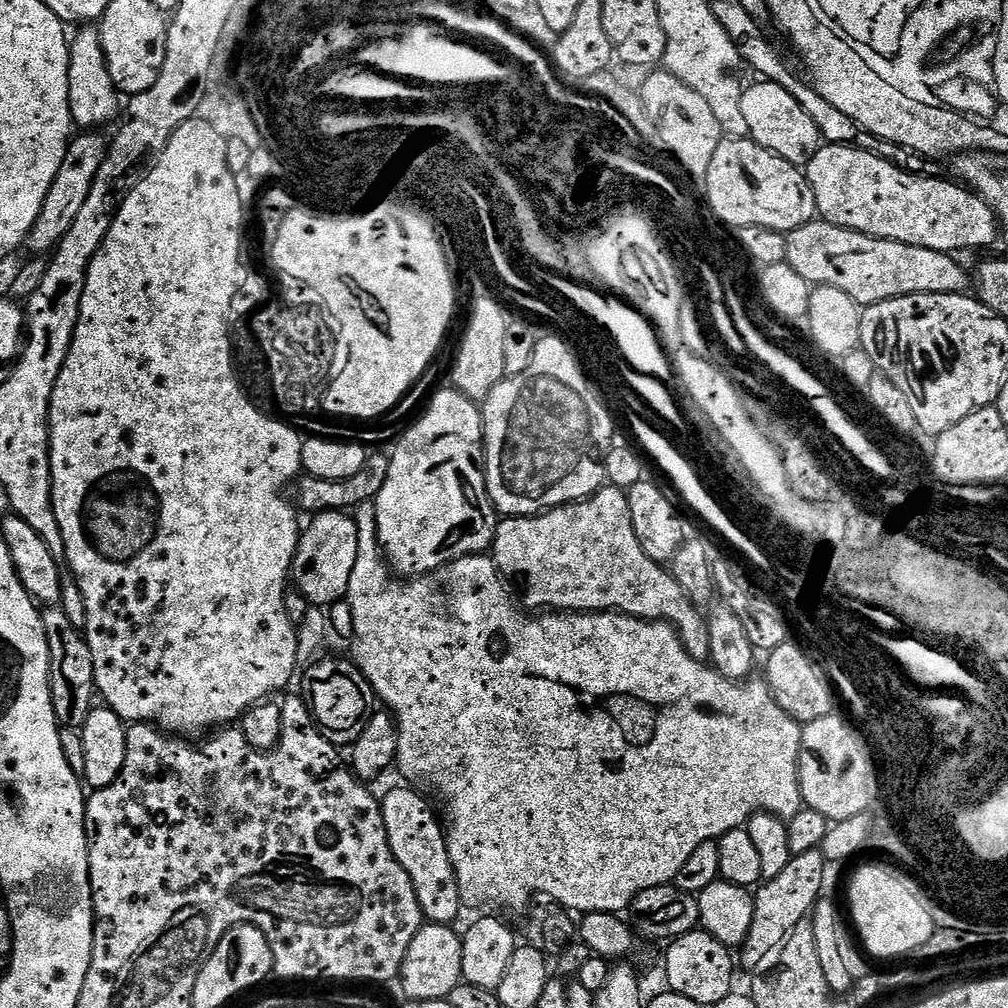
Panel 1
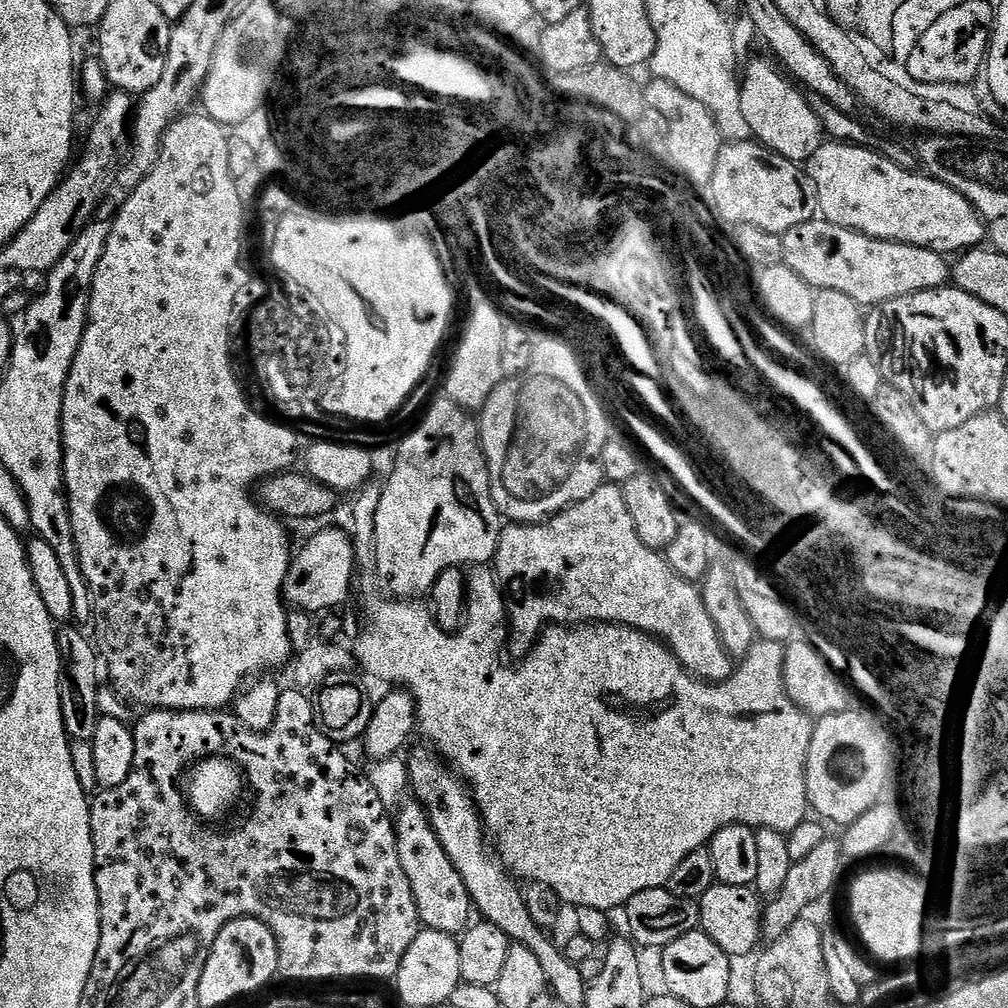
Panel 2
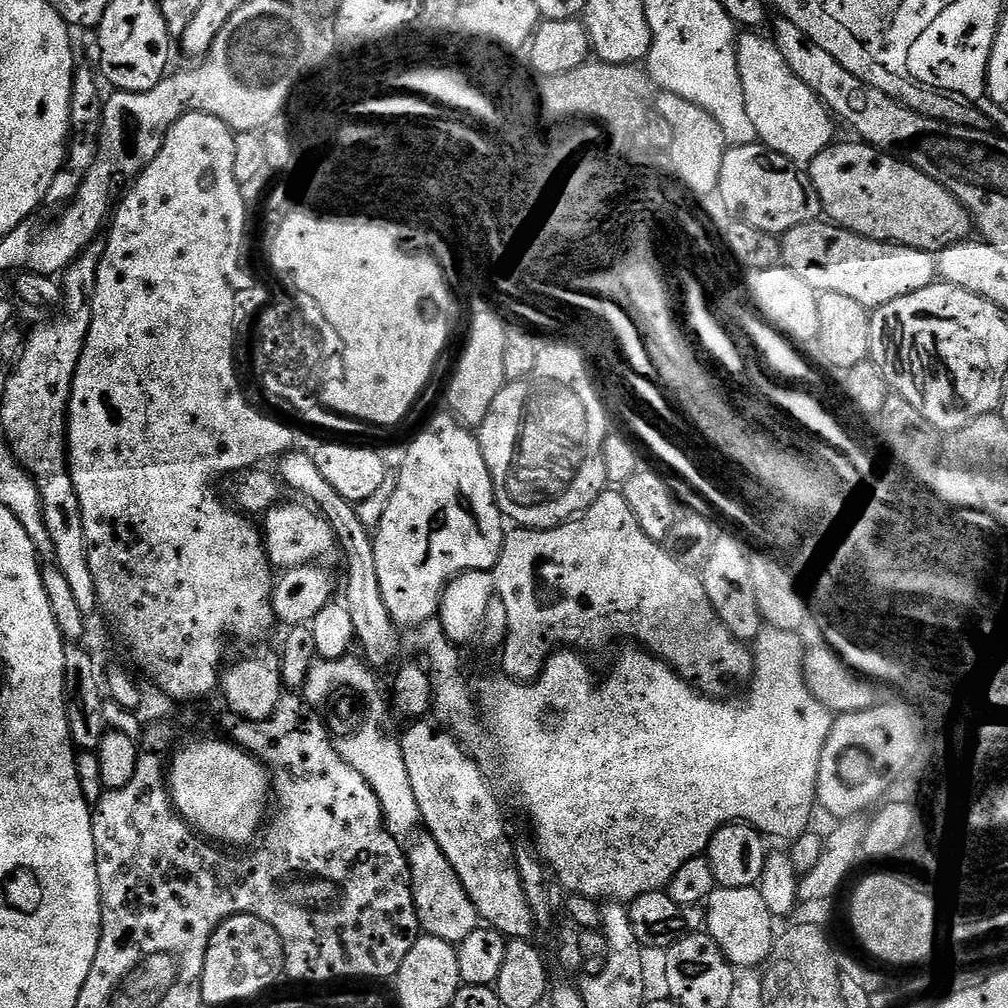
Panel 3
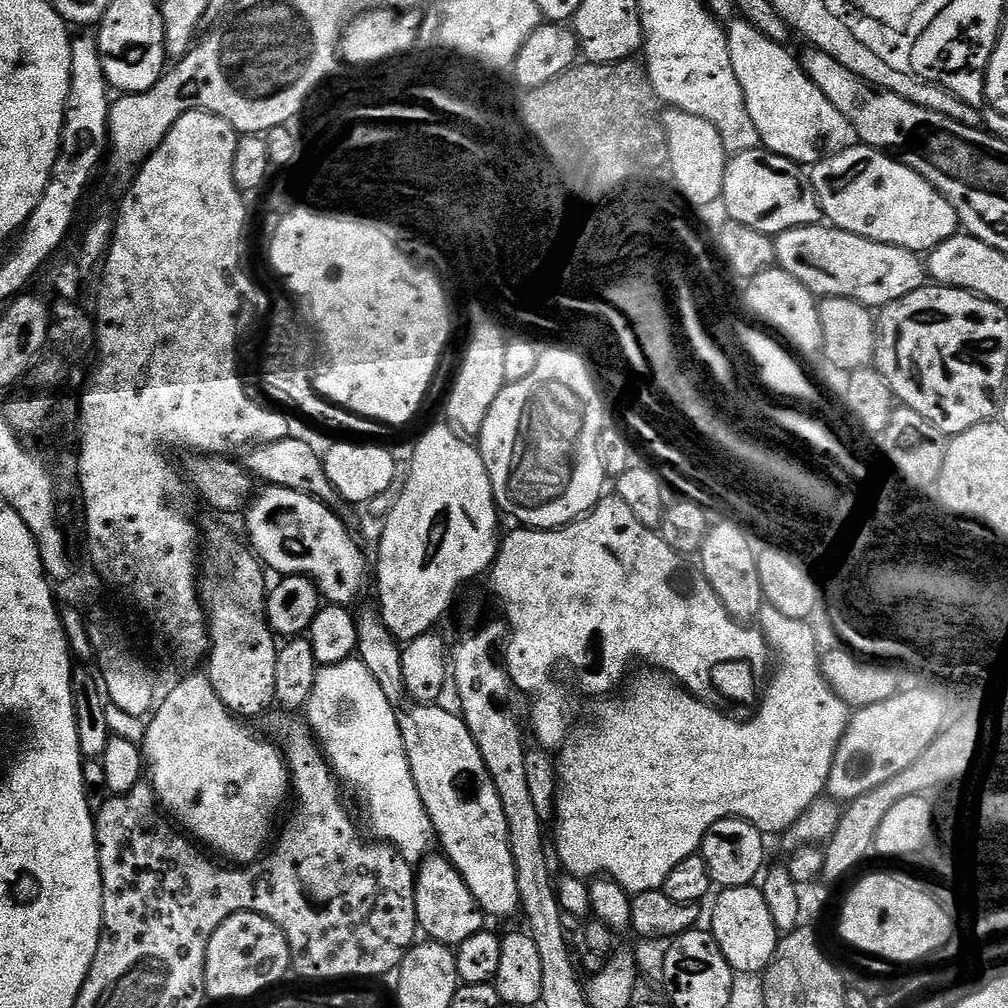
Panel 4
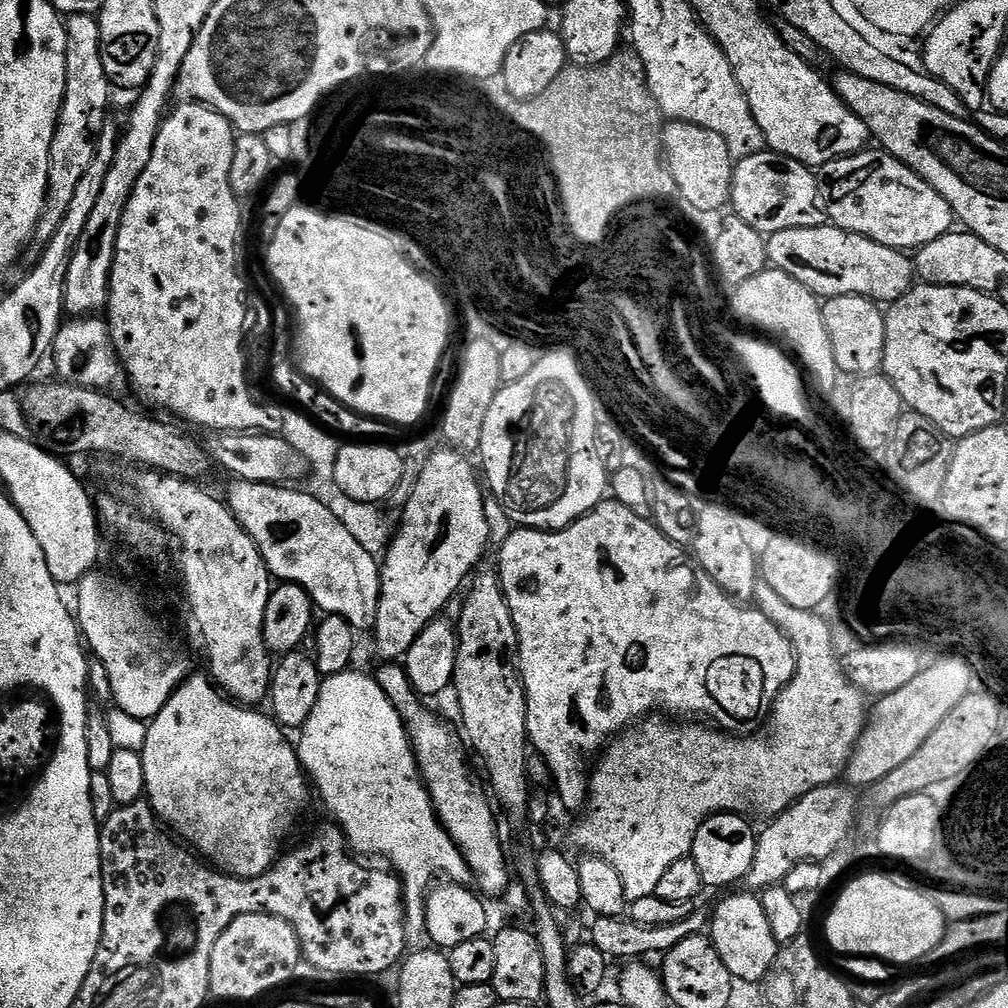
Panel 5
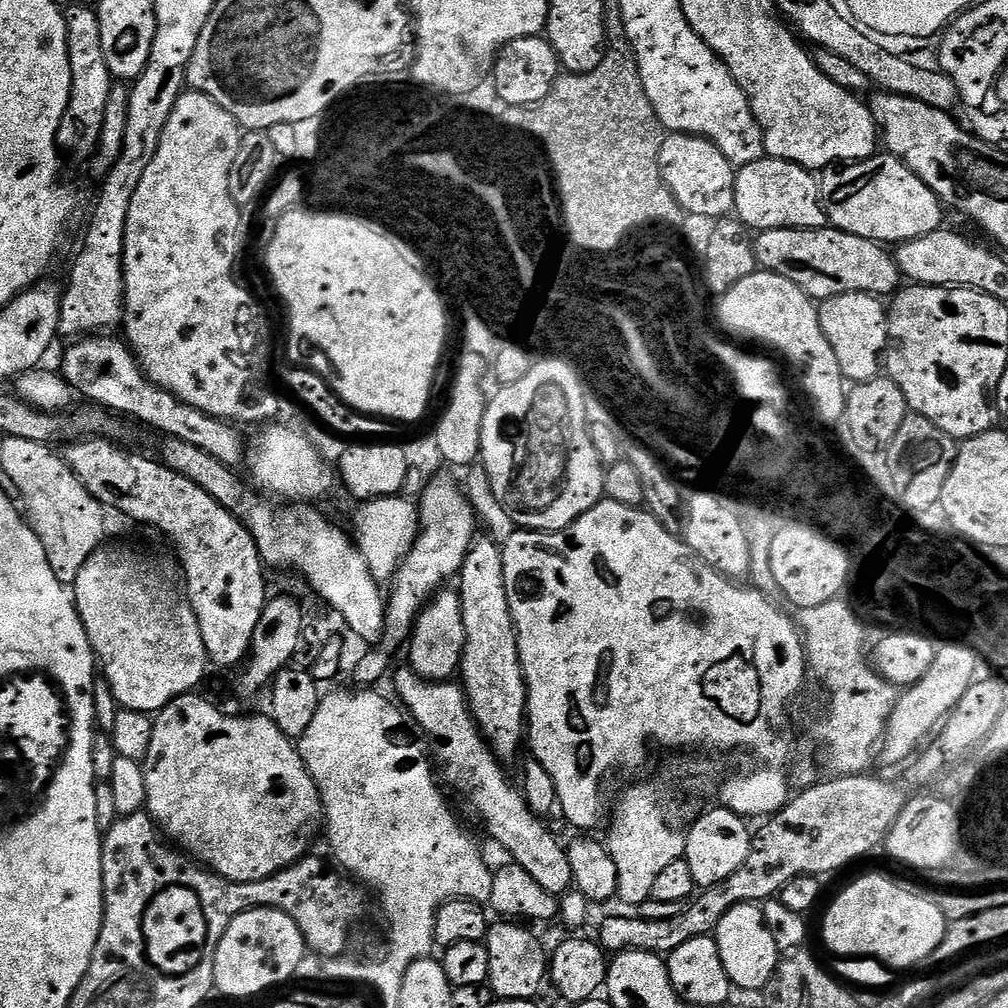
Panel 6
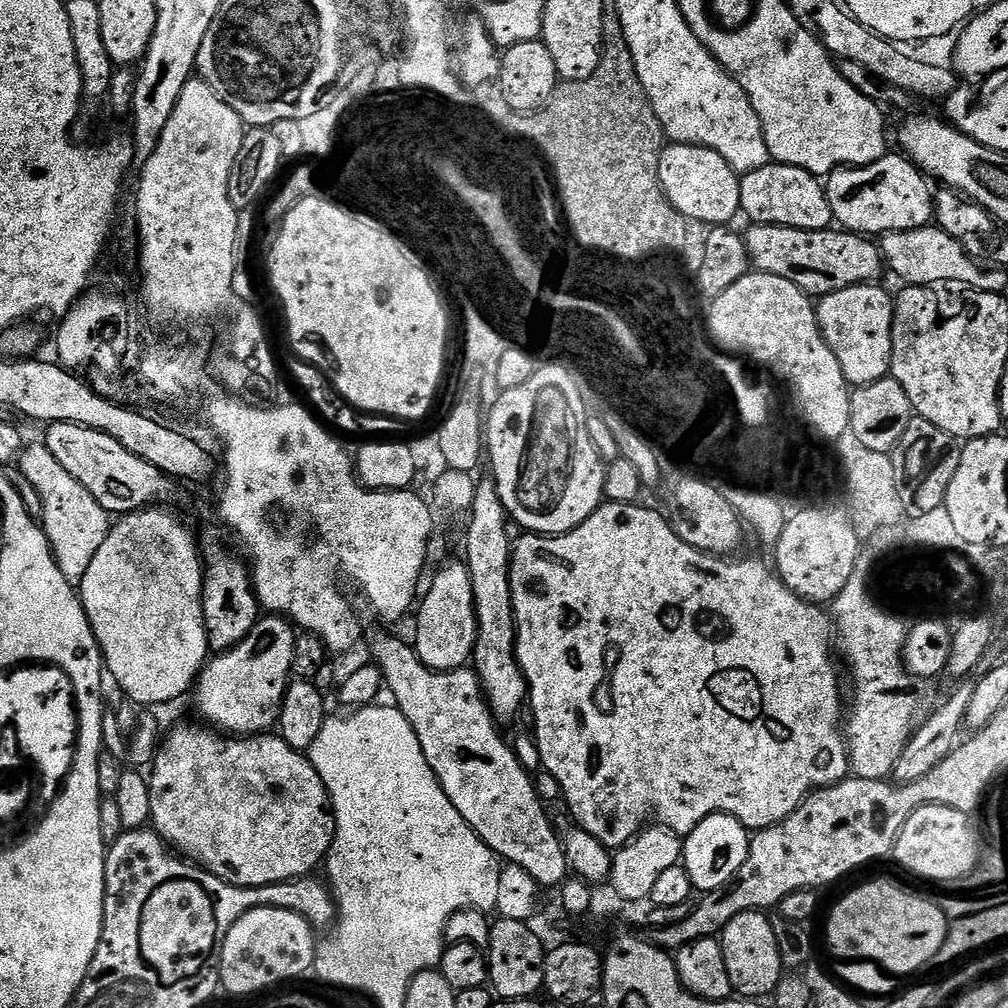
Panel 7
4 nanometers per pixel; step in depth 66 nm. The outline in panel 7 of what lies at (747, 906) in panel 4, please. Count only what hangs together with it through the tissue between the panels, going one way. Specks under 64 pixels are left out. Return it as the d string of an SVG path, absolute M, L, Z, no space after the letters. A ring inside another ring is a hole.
M747 912L738 914L724 927L722 943L726 970L730 970L732 991L740 998L757 998L756 996L771 997L779 986L784 963L778 954L778 942L774 938L772 920L764 912Z

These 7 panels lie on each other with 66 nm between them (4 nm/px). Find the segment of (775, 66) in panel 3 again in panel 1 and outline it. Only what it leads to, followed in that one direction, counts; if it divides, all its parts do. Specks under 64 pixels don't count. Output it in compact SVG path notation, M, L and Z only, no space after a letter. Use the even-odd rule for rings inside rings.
M767 82L756 83L760 84L751 85L749 83L742 94L742 115L746 118L748 136L758 146L778 154L778 158L786 158L786 162L797 166L807 166L822 146L818 126L814 126L810 114L806 114L806 110L802 110L802 106L798 106L798 102L794 102L792 95L786 94L786 90L782 90L782 86Z

